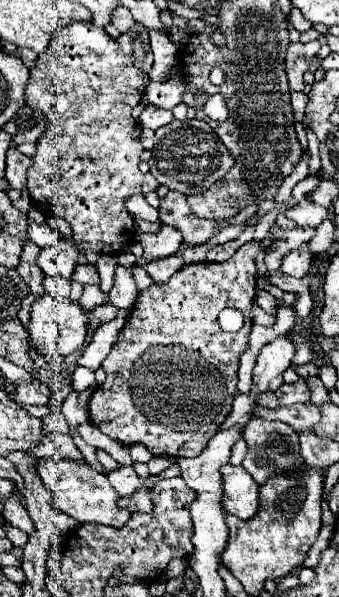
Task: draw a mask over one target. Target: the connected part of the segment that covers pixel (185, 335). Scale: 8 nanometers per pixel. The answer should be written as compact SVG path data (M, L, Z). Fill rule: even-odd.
M262 241L244 243L224 263L184 265L166 283L150 285L138 295L126 327L114 349L102 361L106 381L90 397L90 421L114 441L132 445L144 443L154 457L196 457L214 437L232 409L238 381L238 361L248 347L252 327L250 307L256 293L256 255ZM224 307L236 307L244 315L244 327L238 333L226 333L218 325L218 313Z

